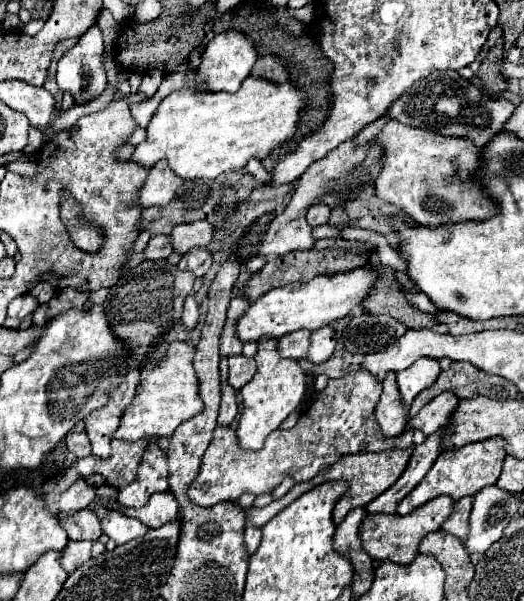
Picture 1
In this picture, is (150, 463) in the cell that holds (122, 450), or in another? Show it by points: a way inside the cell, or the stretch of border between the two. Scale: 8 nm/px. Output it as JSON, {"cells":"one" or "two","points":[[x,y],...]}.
{"cells":"two","points":[[118,489],[133,482],[142,455],[148,448],[149,440]]}

